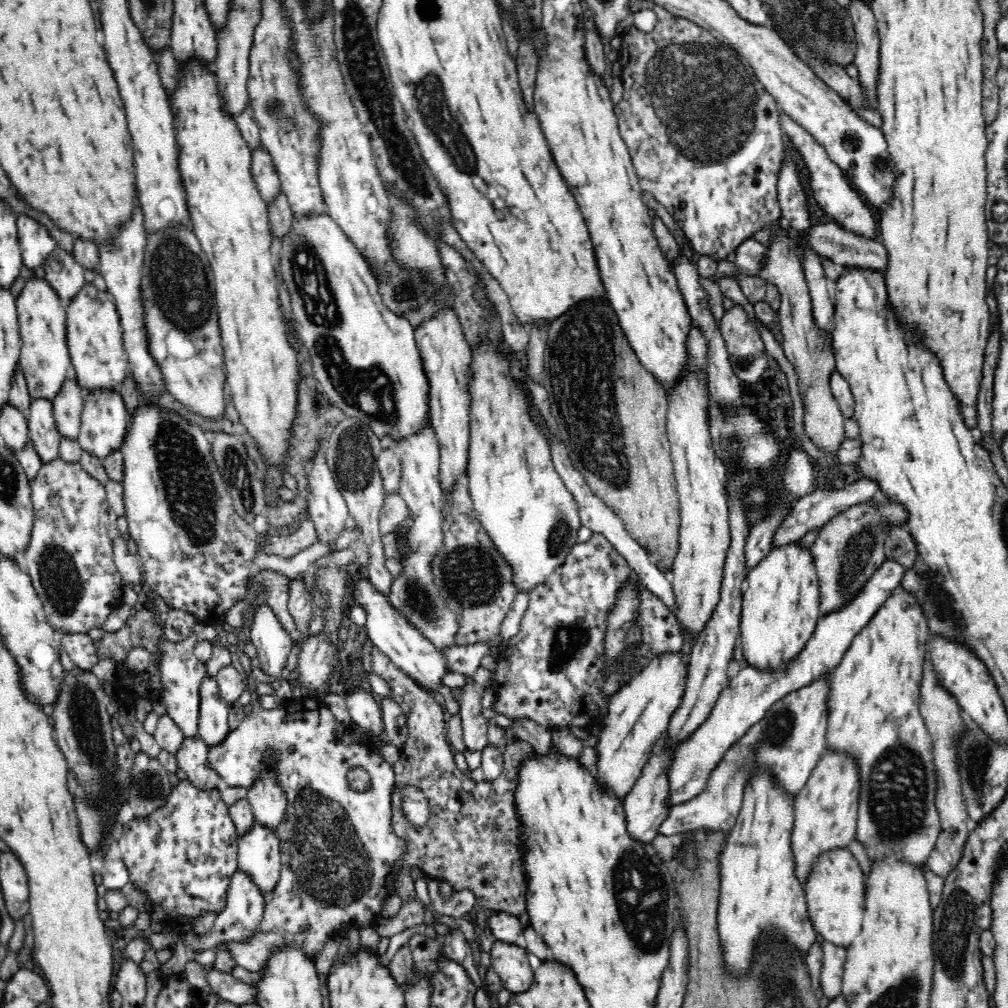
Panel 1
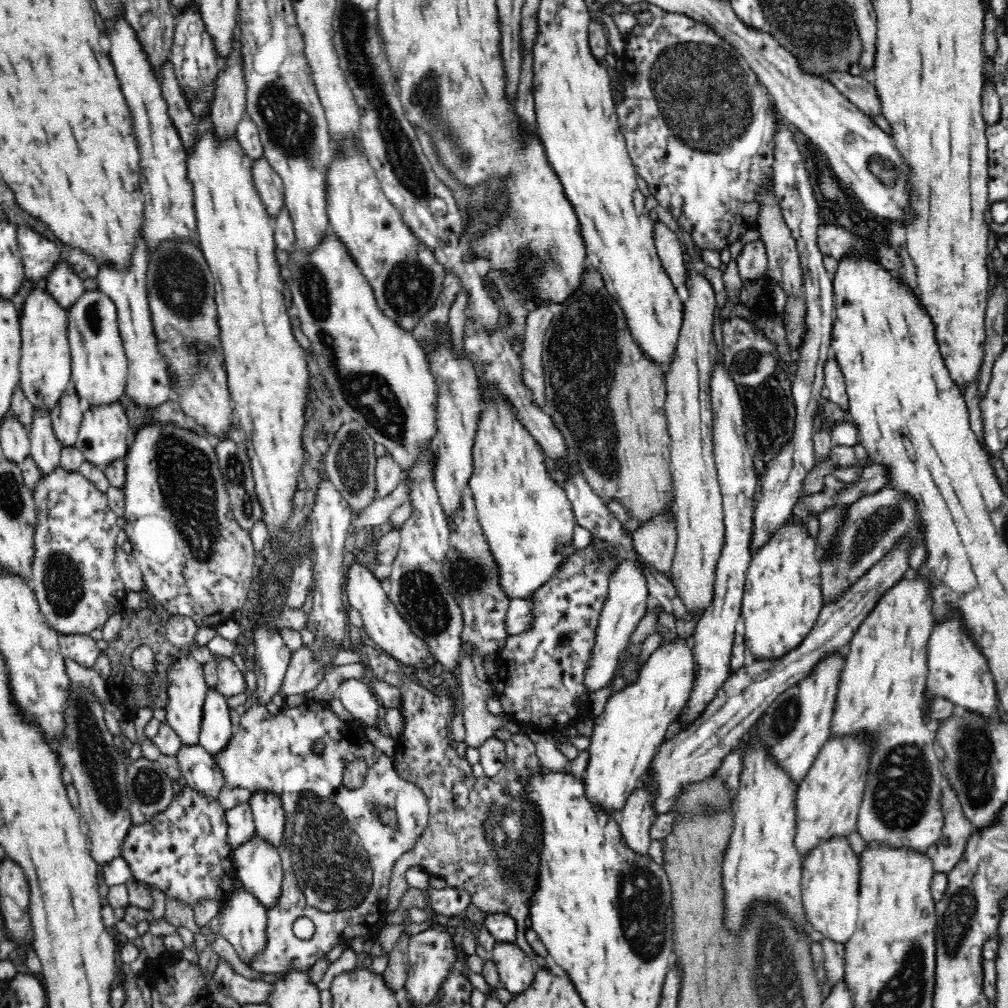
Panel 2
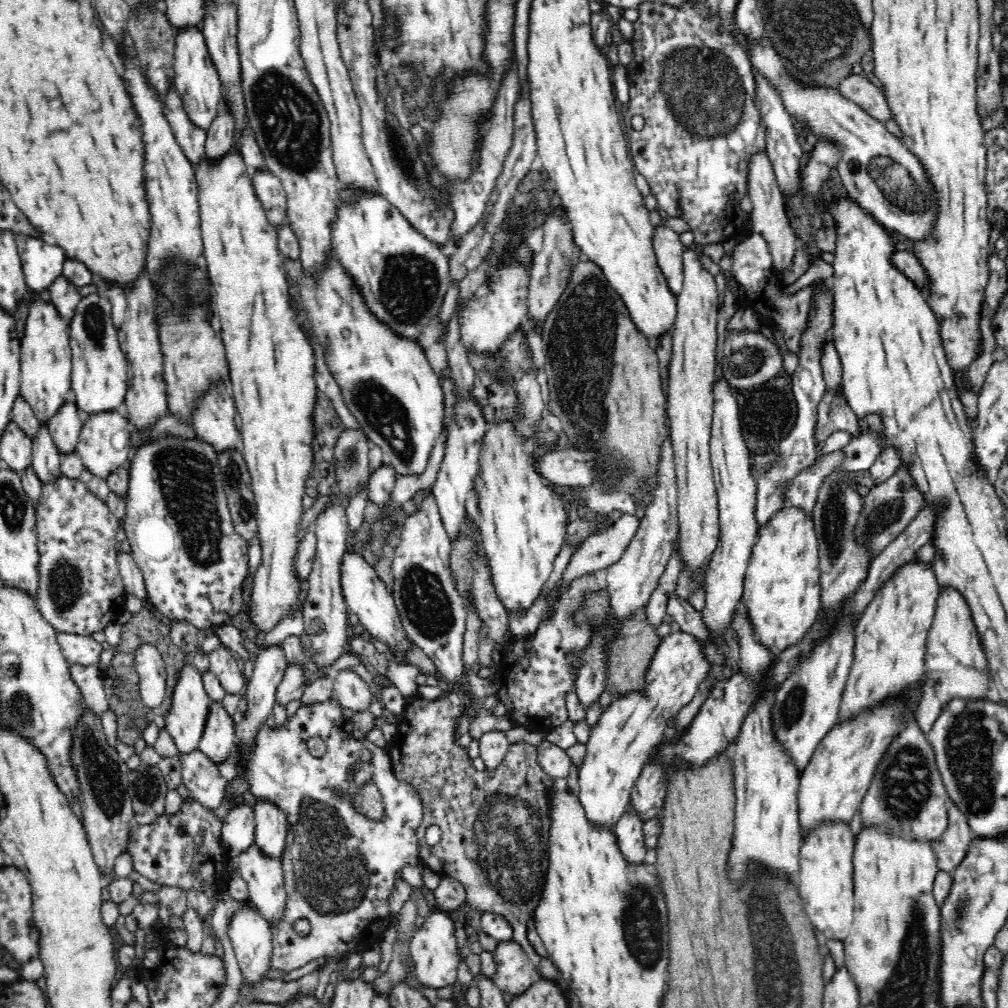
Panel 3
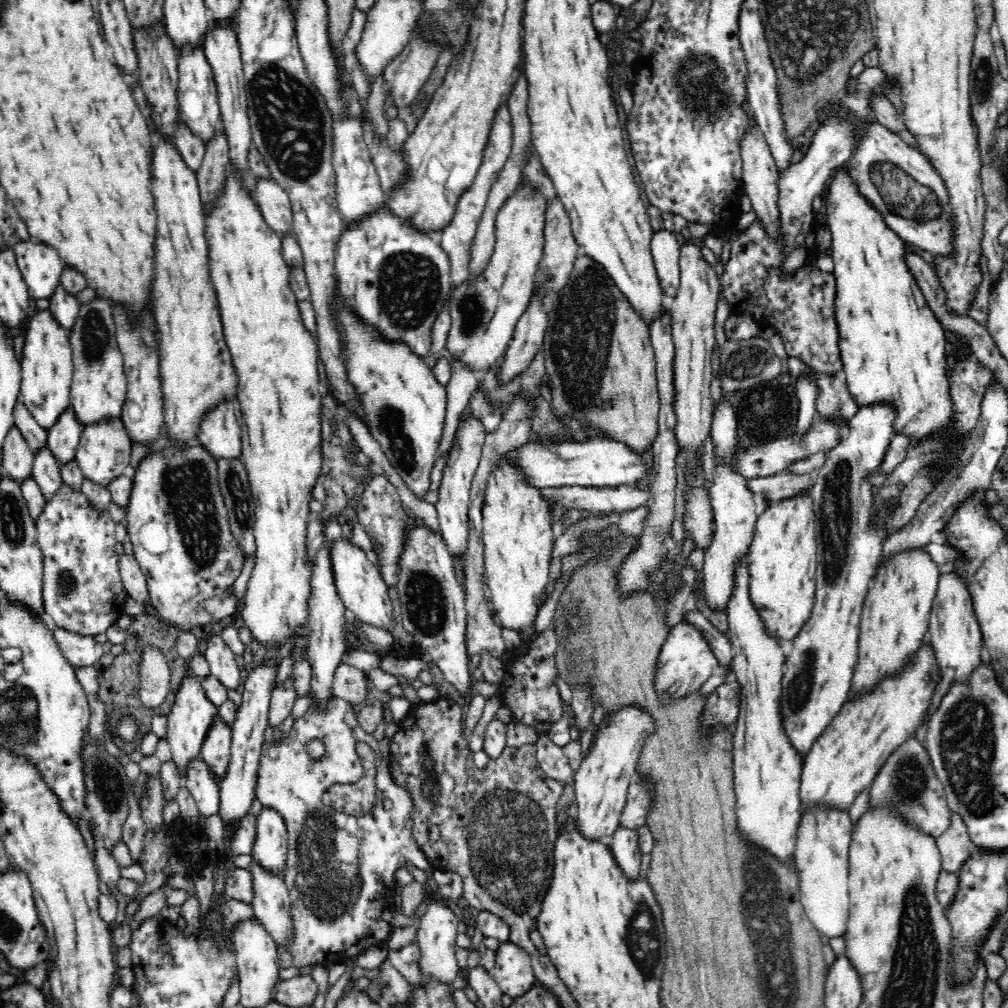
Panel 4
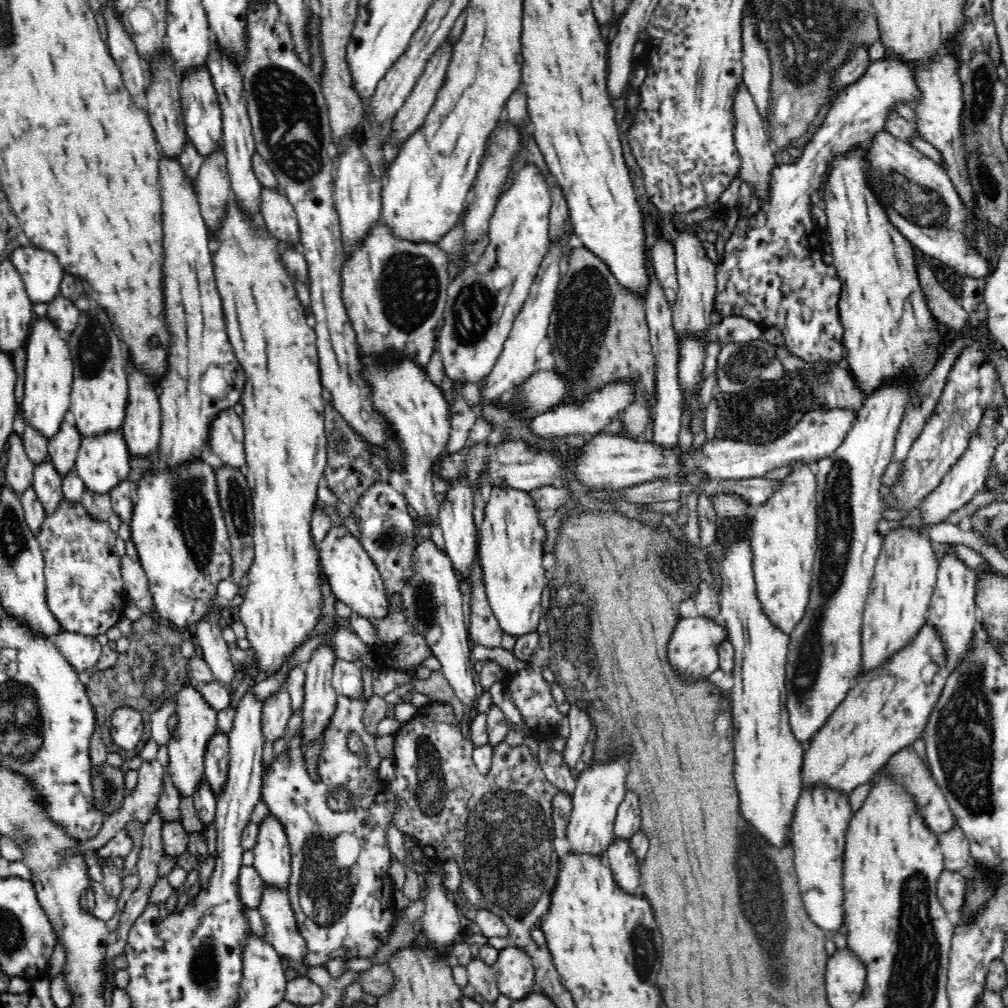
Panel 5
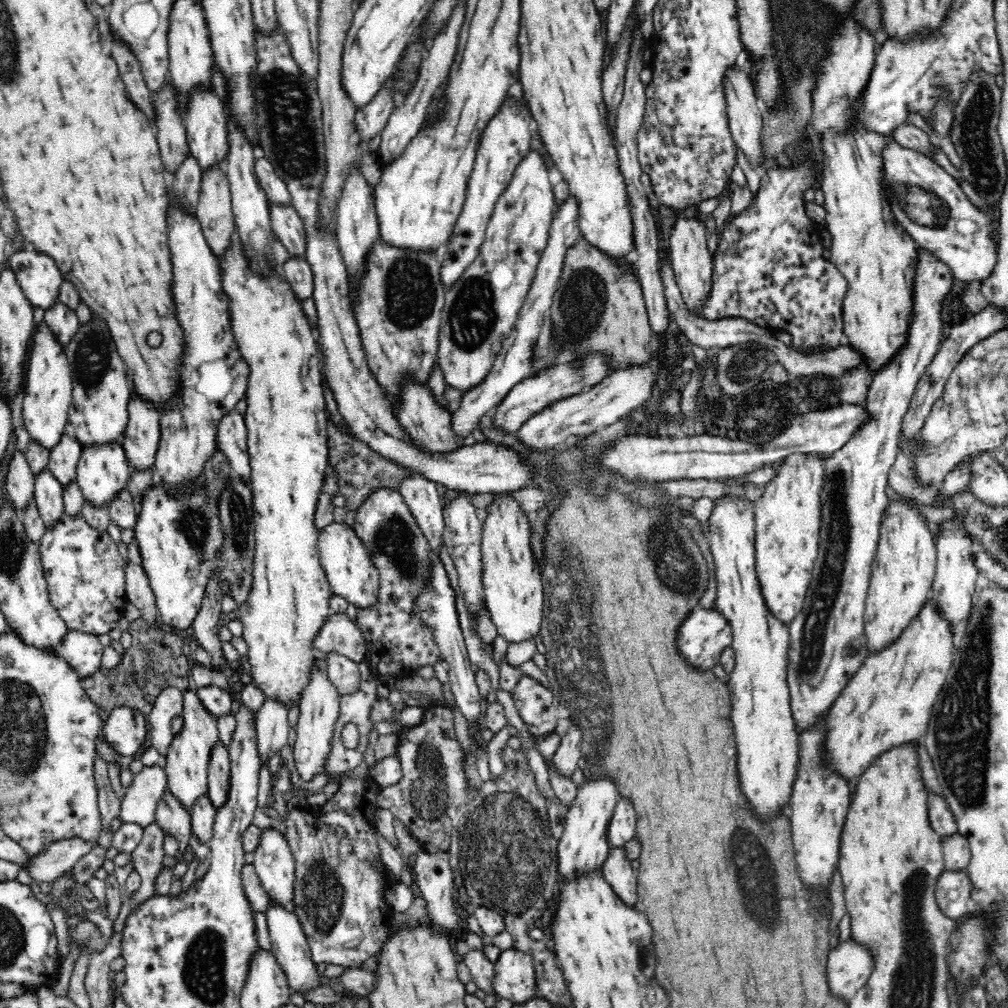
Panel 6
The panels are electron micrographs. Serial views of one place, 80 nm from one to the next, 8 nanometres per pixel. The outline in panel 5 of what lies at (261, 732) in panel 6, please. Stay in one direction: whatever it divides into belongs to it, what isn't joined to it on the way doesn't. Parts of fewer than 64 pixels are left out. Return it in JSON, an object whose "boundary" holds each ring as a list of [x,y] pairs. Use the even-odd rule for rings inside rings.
{"boundary":[[[276,692],[261,704],[261,729],[266,744],[274,744],[286,736],[288,720],[292,714],[289,695],[289,692]]]}

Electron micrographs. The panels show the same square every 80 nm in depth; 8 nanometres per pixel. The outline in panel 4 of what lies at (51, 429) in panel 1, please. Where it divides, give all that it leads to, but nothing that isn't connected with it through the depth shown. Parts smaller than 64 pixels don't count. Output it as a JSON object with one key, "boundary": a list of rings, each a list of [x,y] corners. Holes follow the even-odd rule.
{"boundary":[[[48,446],[34,457],[31,478],[40,486],[40,492],[46,502],[50,502],[52,496],[56,496],[56,492],[63,486],[61,465],[48,451]]]}

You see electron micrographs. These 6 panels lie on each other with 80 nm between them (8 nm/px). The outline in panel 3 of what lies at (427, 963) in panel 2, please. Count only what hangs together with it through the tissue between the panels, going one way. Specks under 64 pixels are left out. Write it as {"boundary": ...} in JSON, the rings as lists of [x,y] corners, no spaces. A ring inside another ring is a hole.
{"boundary":[[[434,909],[424,918],[424,924],[420,929],[413,932],[409,942],[412,968],[408,973],[406,981],[408,985],[416,988],[444,988],[457,982],[459,950],[456,945],[456,926],[450,912],[442,909]]]}

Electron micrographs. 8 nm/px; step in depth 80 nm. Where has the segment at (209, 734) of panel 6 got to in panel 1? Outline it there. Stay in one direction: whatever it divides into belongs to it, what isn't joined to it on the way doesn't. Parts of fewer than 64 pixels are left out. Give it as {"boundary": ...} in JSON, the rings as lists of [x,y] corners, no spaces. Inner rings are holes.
{"boundary":[[[191,638],[182,642],[171,642],[165,639],[160,644],[162,654],[158,656],[158,665],[160,665],[158,673],[160,673],[164,688],[161,698],[165,703],[170,720],[176,724],[186,739],[199,738],[200,695],[203,688],[202,680],[205,680],[207,676],[206,665],[196,658],[194,647],[195,642]]]}

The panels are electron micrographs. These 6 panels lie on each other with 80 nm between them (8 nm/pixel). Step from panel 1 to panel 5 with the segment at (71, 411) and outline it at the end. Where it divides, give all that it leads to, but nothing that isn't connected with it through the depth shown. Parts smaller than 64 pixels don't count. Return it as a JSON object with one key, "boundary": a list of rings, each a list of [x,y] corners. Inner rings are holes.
{"boundary":[[[70,412],[66,413],[65,422],[59,434],[48,443],[48,459],[62,479],[66,479],[66,476],[75,471],[82,442],[80,432],[75,428],[74,416]]]}

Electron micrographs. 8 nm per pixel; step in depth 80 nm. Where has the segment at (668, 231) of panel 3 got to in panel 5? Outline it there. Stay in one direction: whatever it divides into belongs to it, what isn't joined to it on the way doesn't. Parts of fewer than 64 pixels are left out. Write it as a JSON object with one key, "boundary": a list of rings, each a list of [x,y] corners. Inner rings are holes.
{"boundary":[[[660,234],[652,248],[652,265],[665,292],[668,304],[672,307],[678,294],[677,274],[674,264],[674,249]]]}

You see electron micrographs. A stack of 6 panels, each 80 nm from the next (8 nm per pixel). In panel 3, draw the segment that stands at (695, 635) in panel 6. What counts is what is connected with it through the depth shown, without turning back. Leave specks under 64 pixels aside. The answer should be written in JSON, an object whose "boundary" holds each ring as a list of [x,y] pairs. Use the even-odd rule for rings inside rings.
{"boundary":[[[675,627],[662,639],[650,663],[646,674],[646,694],[626,694],[603,710],[590,731],[583,763],[577,768],[577,799],[591,828],[613,830],[624,816],[631,788],[646,764],[651,748],[663,735],[665,724],[690,703],[710,672],[712,661],[708,659],[702,641],[692,633]]]}

